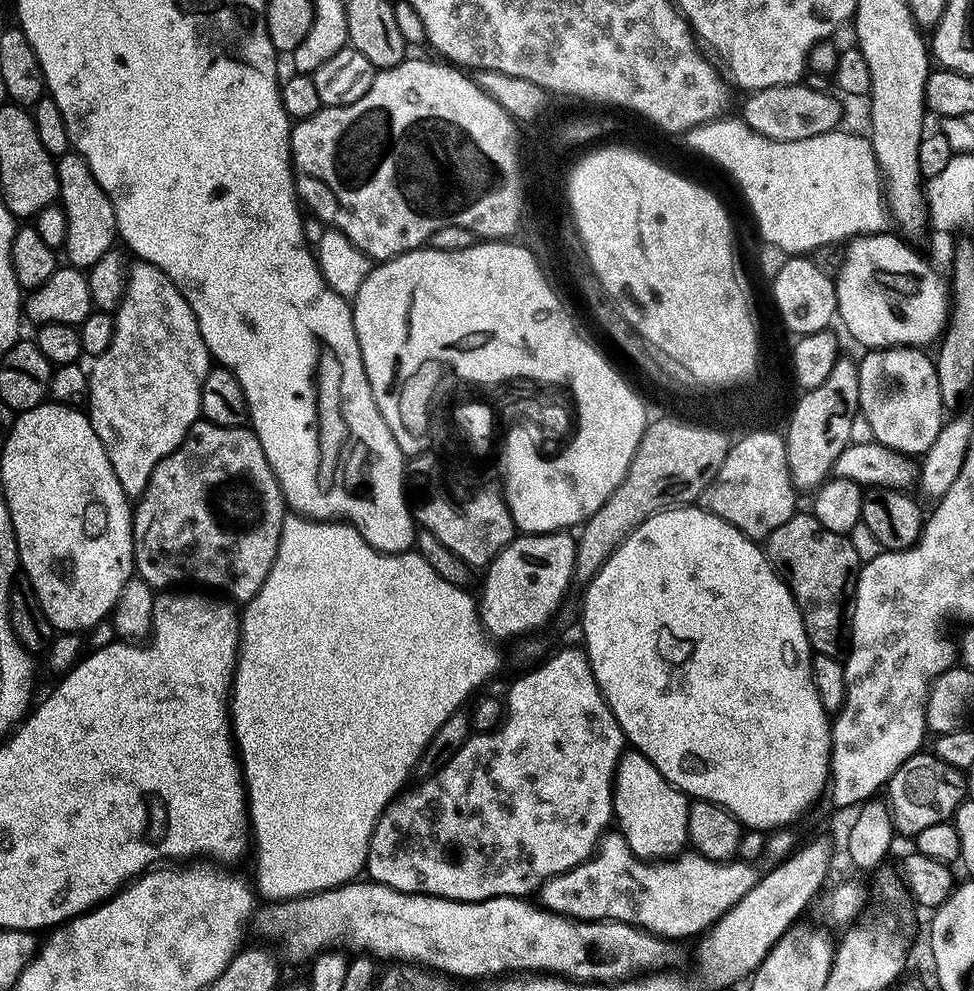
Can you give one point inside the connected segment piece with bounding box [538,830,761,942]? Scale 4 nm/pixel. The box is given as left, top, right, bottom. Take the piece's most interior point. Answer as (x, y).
(682, 896)

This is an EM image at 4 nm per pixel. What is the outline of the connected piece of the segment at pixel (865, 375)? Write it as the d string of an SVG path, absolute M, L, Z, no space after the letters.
M878 348L865 351L863 355L864 357L859 357L858 360L859 415L866 422L870 422L871 439L902 453L903 456L919 457L932 445L934 438L938 438L940 425L946 419L933 357L918 348Z

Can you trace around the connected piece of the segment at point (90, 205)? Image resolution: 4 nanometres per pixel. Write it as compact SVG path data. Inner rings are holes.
M70 150L56 160L56 173L60 183L58 200L66 214L66 238L62 252L68 255L67 263L71 267L87 270L98 262L98 258L102 258L102 254L113 251L115 244L112 243L117 243L114 206L102 186L98 186L90 166L86 166L77 152Z

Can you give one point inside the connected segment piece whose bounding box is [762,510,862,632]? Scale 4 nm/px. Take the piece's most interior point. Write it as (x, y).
(819, 566)

